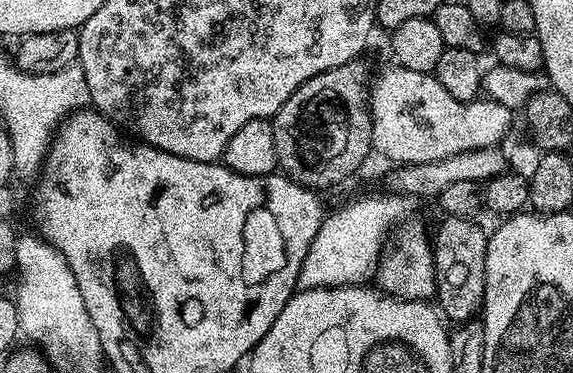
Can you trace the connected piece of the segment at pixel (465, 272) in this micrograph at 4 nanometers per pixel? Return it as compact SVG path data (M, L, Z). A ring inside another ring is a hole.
M454 215L442 218L437 235L432 236L433 260L437 270L436 306L450 324L470 322L473 315L485 305L485 270L487 269L487 245L489 235L473 224L472 218L460 219Z

